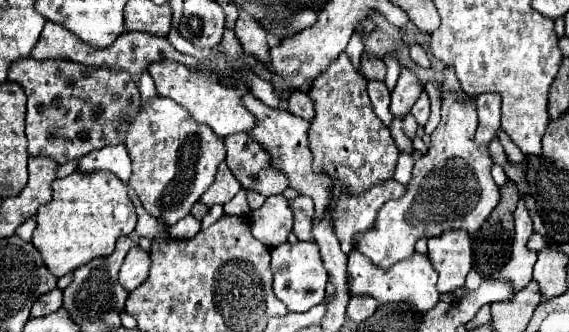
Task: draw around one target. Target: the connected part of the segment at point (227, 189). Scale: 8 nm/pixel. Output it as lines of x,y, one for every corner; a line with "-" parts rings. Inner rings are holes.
225,162
219,164
215,182
211,184
211,188
201,196
201,202
207,206
213,204
227,204
237,192
241,190
241,184
235,180
235,176
231,174
231,170
227,168

